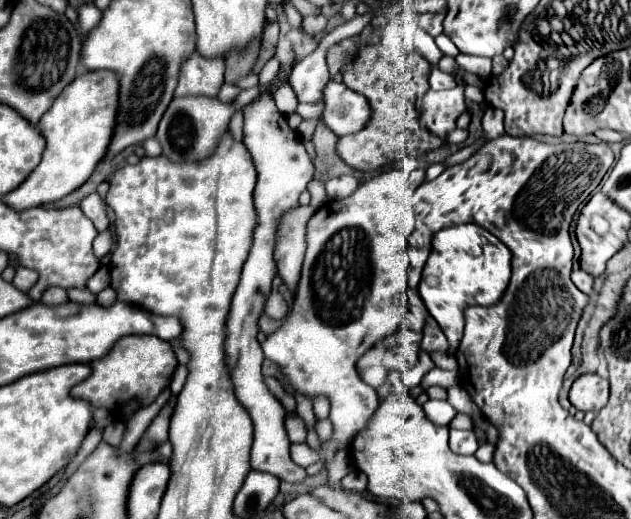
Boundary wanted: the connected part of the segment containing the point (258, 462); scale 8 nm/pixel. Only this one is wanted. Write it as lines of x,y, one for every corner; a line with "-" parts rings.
262,95
258,101
244,107
244,145
258,173
258,181
254,187
254,209
256,209
258,221
252,231
252,247
244,261
242,277
240,277
240,283
238,283
238,289
236,289
236,295
232,299
232,307
226,319
226,339
224,339
226,367
230,371
236,399
244,405
244,409
250,413
254,421
251,469
276,475
278,479
300,483
302,479
306,479
306,471
290,459
290,441
284,429
286,409
268,391
264,377
260,373
264,355
262,355
260,343
256,341
256,333
258,333
256,321
270,293
272,279
278,271
274,263
274,251
272,251
278,219
282,217
282,211
298,205
300,193
306,189
306,185
310,183
314,175
314,165
300,141
300,135
288,129
284,115
276,109
270,95

